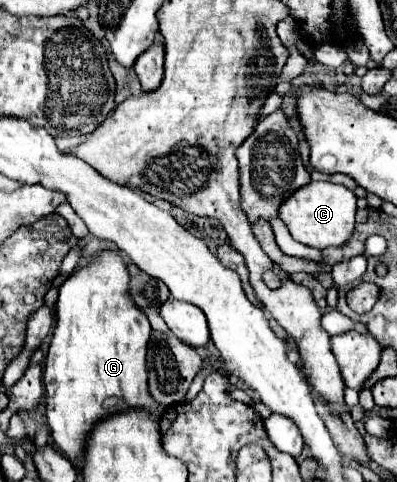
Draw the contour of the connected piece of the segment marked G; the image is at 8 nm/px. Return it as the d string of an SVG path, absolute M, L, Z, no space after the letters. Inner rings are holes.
M101 250L97 256L93 256L89 264L75 268L73 274L59 286L59 298L55 304L57 328L43 370L45 414L55 446L59 446L73 464L79 462L79 456L83 452L83 440L99 418L105 418L109 414L133 406L147 408L155 416L163 412L163 408L151 398L147 390L145 354L147 354L147 342L151 338L151 326L145 312L133 302L129 284L131 284L131 274L127 270L123 254L119 250Z

